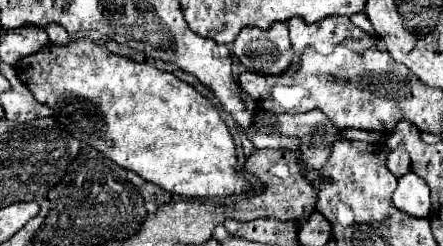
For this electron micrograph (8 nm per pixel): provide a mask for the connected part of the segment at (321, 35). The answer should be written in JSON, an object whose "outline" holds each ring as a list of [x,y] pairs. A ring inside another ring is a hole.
{"outline":[[[328,16],[314,24],[306,24],[302,18],[290,18],[288,28],[294,50],[314,48],[316,52],[330,54],[336,46],[348,46],[352,52],[362,56],[362,52],[378,48],[378,34],[360,30],[350,24],[346,16]]]}

